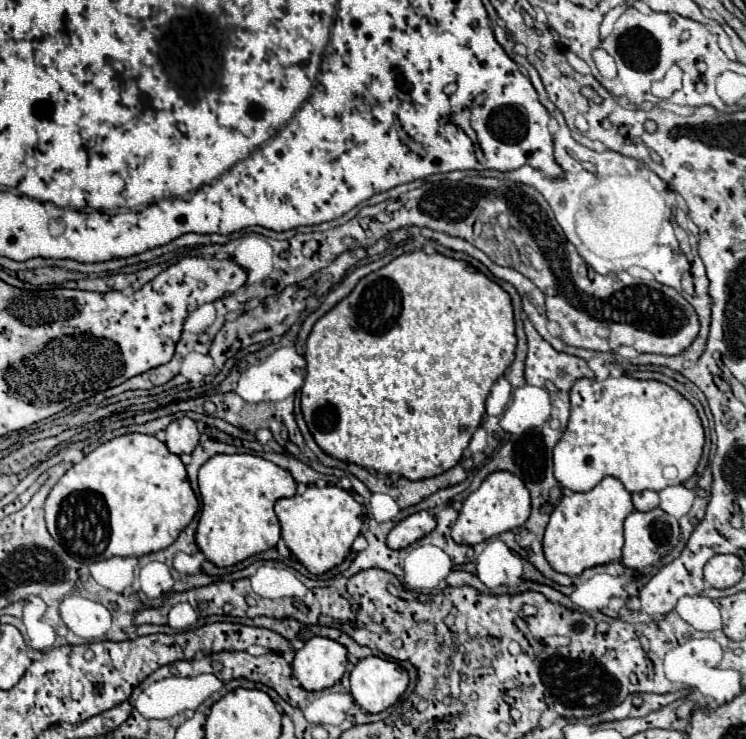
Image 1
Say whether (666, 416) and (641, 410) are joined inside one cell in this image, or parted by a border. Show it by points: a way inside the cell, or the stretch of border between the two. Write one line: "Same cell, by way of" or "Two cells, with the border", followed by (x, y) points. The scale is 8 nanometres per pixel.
Same cell, by way of (655, 418)

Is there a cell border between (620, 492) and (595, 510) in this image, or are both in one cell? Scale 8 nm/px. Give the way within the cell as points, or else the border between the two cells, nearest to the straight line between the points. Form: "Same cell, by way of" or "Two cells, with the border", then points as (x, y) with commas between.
Same cell, by way of (603, 498)

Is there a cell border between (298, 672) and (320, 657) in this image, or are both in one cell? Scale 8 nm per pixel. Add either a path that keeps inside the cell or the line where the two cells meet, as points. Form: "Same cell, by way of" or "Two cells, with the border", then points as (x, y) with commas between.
Same cell, by way of (309, 666)

